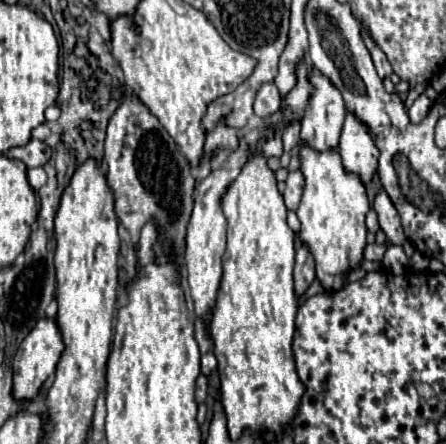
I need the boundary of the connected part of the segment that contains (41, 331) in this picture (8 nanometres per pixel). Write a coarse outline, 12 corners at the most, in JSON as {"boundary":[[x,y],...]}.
{"boundary":[[40,319],[14,355],[12,397],[30,401],[54,375],[56,321]]}

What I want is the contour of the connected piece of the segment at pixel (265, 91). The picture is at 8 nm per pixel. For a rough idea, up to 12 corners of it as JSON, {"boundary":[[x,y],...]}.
{"boundary":[[274,81],[262,83],[254,99],[254,113],[268,117],[280,107]]}

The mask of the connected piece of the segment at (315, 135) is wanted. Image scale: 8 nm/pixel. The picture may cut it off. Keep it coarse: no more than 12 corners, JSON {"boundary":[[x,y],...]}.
{"boundary":[[310,65],[302,141],[336,149],[342,93]]}

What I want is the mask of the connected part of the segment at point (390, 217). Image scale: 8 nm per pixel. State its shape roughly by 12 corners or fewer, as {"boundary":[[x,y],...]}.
{"boundary":[[384,189],[374,199],[380,227],[392,245],[404,243],[400,215]]}

